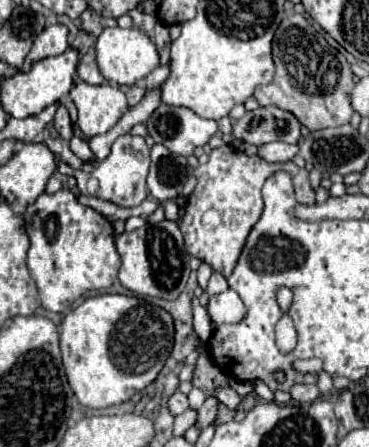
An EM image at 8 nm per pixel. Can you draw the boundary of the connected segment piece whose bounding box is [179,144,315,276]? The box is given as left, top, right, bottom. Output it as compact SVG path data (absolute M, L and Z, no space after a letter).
M229 144L211 150L209 160L193 170L197 186L187 200L185 216L179 220L187 252L207 262L213 270L223 272L223 276L231 274L251 226L263 212L261 188L277 170L291 174L295 194L301 204L315 204L315 194L309 186L309 172L305 168L297 168L293 162L269 164L261 156L247 156Z

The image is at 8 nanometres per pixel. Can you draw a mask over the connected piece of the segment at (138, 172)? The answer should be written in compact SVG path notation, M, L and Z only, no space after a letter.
M123 134L113 142L111 154L103 162L99 162L99 166L91 174L77 172L75 178L83 194L87 194L87 186L85 186L87 180L97 178L99 180L99 190L95 192L97 198L109 200L121 208L133 208L133 206L139 206L147 198L147 184L145 184L147 170L149 170L149 146L145 144L145 138Z

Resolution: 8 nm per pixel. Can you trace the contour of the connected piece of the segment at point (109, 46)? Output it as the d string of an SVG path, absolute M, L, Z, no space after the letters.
M119 26L105 28L95 42L95 54L97 54L97 66L99 66L101 76L107 82L111 82L111 80L117 82L119 86L137 84L151 70L155 70L159 66L159 56L157 56L153 40L139 28L127 28L127 30L119 28Z

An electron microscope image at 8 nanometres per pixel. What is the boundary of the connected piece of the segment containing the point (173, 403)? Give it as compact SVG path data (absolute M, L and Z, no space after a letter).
M177 390L177 392L169 398L167 404L169 404L169 412L171 412L173 416L177 416L177 414L181 414L181 412L187 410L187 396Z

